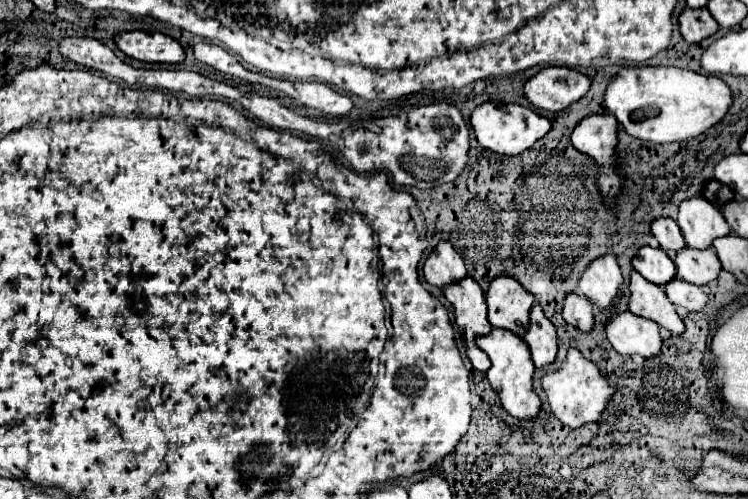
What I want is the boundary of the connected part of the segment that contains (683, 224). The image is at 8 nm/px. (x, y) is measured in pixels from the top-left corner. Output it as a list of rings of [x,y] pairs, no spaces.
[[[703,197],[683,201],[683,205],[679,207],[677,223],[683,231],[687,247],[693,249],[709,249],[713,239],[731,233],[723,213]]]

